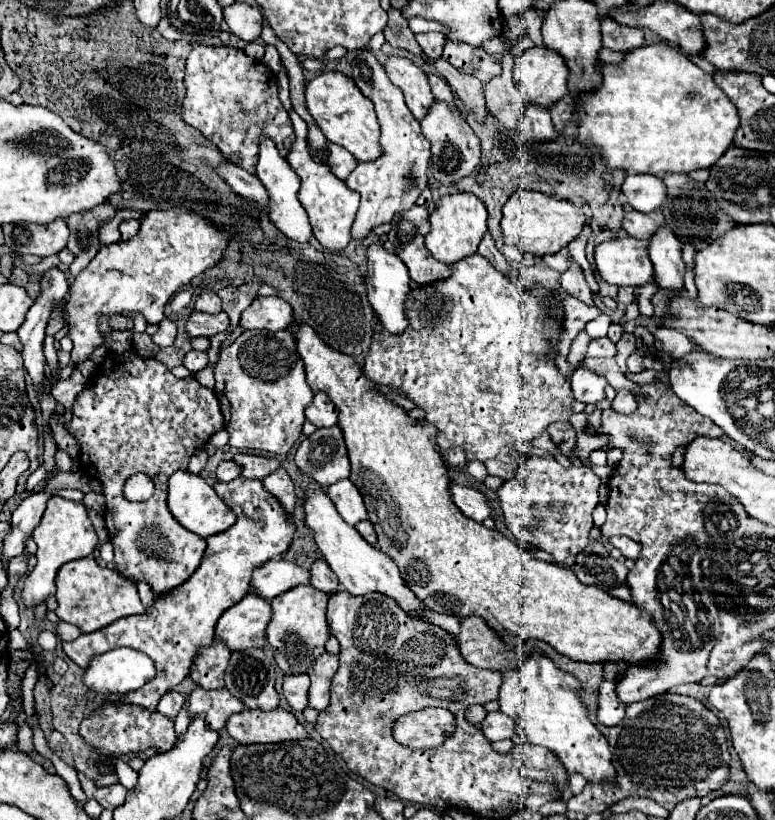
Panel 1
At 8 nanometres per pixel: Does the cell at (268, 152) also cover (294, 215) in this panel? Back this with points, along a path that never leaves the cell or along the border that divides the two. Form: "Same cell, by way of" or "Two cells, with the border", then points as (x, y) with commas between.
Same cell, by way of (286, 184)

